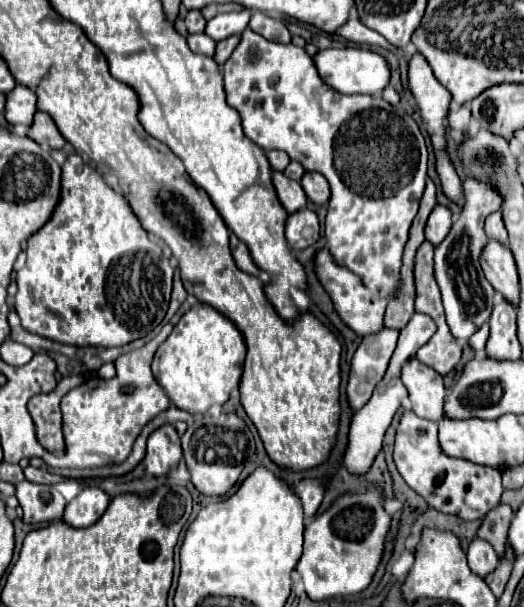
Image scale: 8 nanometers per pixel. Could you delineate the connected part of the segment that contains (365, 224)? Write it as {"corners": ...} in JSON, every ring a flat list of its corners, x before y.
{"corners":[[250,29,242,33,240,45,224,63,222,73,226,101,230,107,238,109,246,137,264,151,286,151,290,159,302,163,306,171,322,173,328,179,332,197,328,201,324,235,332,255,338,263,358,273,366,285,378,285,382,295,390,299,392,291,398,287,402,249,428,179,428,151,418,123,402,107,392,107,382,97,336,93,322,81,314,59,302,47,268,41]]}

